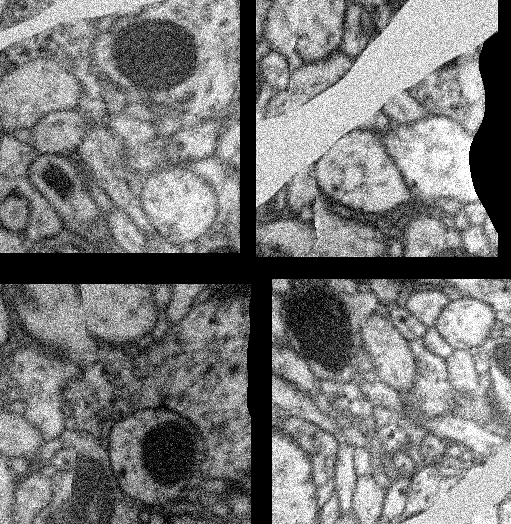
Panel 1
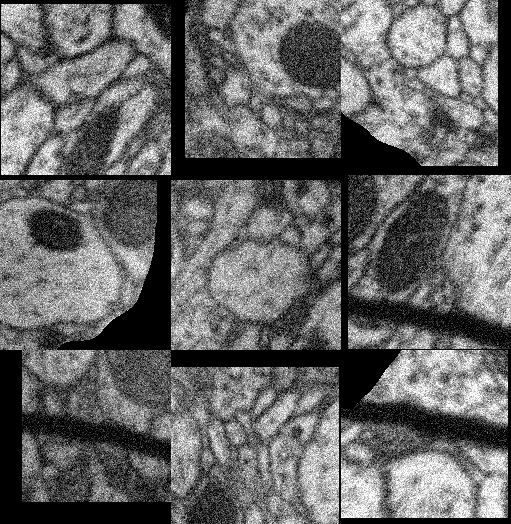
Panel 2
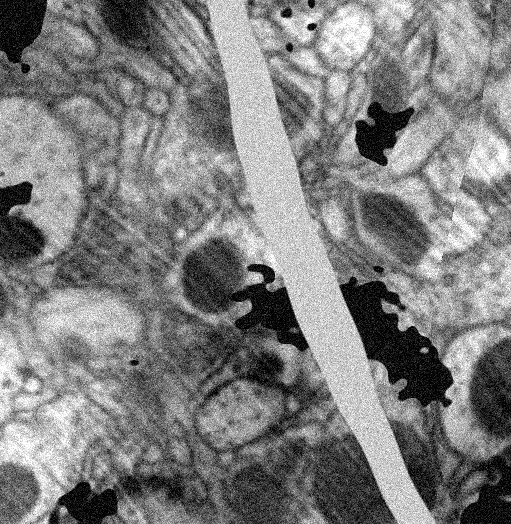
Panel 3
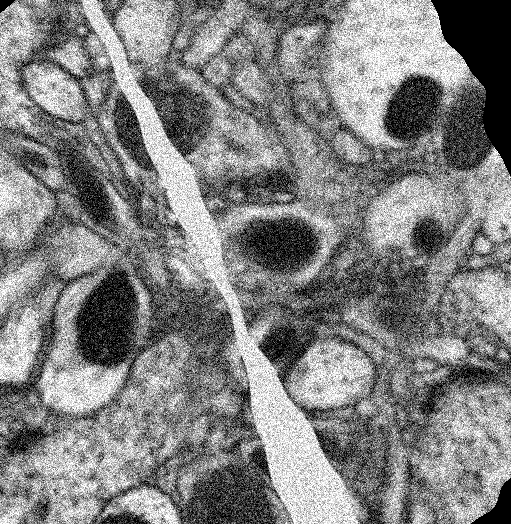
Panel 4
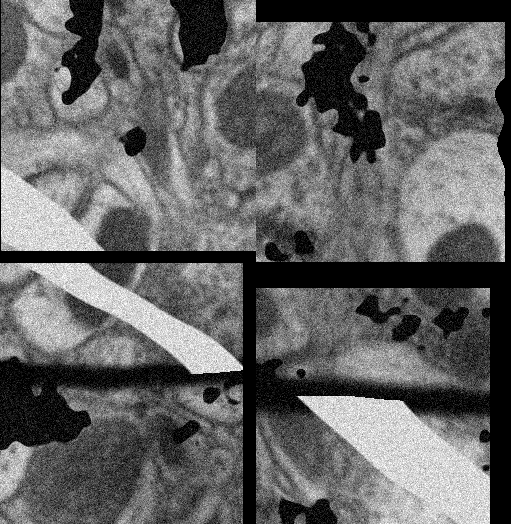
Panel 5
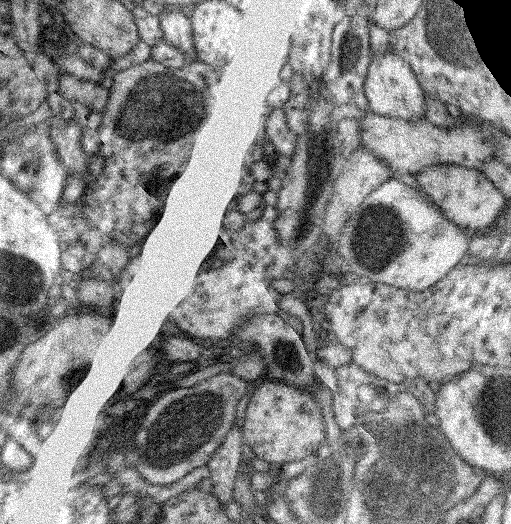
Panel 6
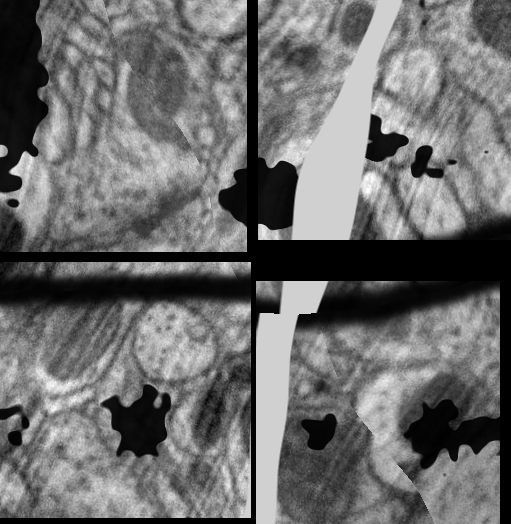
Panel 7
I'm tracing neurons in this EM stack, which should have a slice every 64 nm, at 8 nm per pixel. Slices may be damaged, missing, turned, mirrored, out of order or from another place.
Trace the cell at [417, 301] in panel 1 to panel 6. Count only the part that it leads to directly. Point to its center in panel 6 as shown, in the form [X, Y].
[177, 29]

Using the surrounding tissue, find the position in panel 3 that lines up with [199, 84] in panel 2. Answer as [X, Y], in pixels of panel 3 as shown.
[316, 154]

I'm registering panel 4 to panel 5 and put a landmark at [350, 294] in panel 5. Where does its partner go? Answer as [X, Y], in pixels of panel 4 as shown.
[354, 173]

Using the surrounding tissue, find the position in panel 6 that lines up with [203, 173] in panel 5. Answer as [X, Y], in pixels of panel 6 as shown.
[272, 175]

